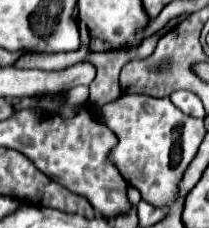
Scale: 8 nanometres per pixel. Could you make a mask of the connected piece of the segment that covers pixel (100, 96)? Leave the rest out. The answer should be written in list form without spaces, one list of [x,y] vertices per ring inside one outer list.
[[[176,17],[172,19],[162,31],[158,31],[156,35],[144,39],[140,45],[136,47],[126,47],[126,49],[114,49],[114,51],[104,51],[104,53],[90,53],[86,59],[92,61],[98,69],[98,75],[96,79],[92,81],[90,85],[90,105],[104,105],[104,103],[110,103],[118,97],[120,93],[120,81],[118,81],[118,75],[120,75],[120,69],[138,59],[138,57],[148,57],[154,47],[156,47],[156,41],[158,41],[158,35],[166,33],[168,29],[172,29],[176,23],[180,23],[184,17]]]

